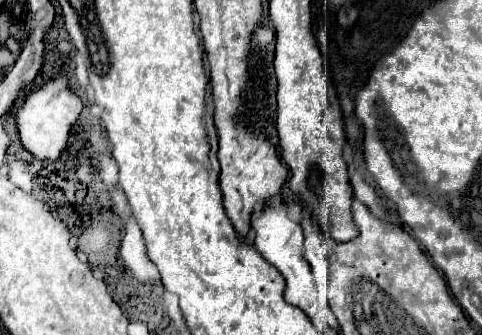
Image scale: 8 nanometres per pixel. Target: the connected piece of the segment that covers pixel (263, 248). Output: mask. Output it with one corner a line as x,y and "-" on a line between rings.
267,201
261,211
257,209
255,215
251,215
251,231
253,231
253,243
257,251
283,273
287,289
285,289
285,299
297,307
301,307
309,317
317,311
315,305
315,283
313,283
313,273
309,263
305,261
305,247
303,247
303,229
299,223
291,221
287,215
287,209
281,201

